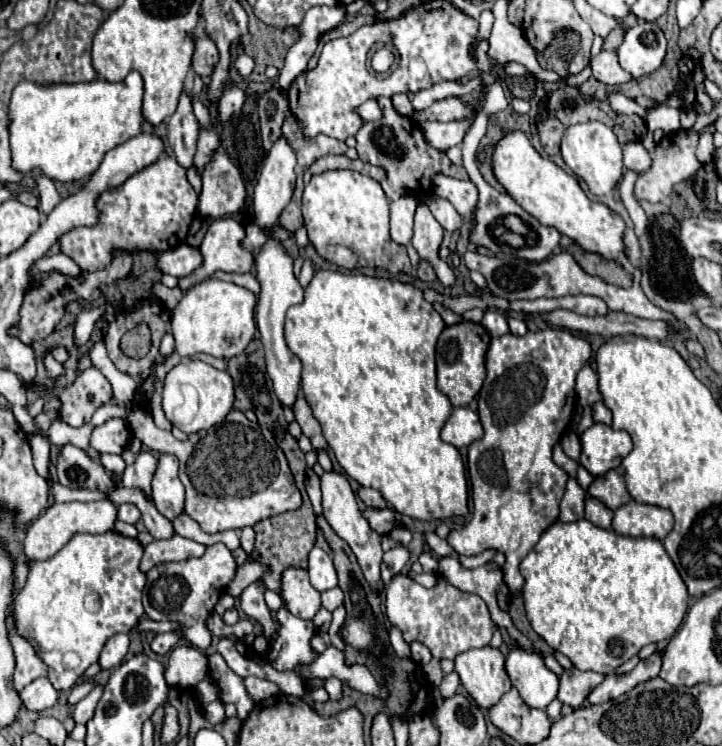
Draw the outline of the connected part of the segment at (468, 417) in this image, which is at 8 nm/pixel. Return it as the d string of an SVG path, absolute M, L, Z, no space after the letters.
M453 408L449 420L441 430L441 440L455 448L465 448L483 436L483 426L477 412L469 408Z

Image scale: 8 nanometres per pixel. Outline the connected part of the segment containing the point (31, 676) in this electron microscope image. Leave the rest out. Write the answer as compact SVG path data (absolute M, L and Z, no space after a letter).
M9 628L9 640L13 644L13 652L15 652L15 674L13 674L13 688L17 692L21 692L29 682L33 682L35 678L45 676L45 664L41 664L41 660L37 660L37 654L33 652L33 646L27 640L21 640L21 636L13 636L13 630Z

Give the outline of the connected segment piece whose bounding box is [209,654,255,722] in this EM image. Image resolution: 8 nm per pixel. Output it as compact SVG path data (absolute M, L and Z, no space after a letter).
M211 654L209 656L209 674L215 680L215 684L219 686L219 696L221 702L231 702L237 706L237 718L241 722L245 722L245 718L249 716L249 712L253 710L255 702L253 698L247 694L243 678L237 676L227 662L223 660L221 654Z

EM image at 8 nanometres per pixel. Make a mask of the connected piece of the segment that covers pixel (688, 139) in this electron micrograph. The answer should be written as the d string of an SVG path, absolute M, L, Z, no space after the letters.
M679 130L679 132L673 132L673 134L667 134L659 146L655 148L653 152L653 166L649 168L649 172L643 172L637 182L635 182L635 192L633 196L637 200L647 200L647 202L661 202L665 200L671 192L673 192L673 186L681 180L687 180L691 178L699 168L701 168L701 162L697 160L695 156L695 148L697 148L697 140L699 140L699 134L687 134L685 130Z

